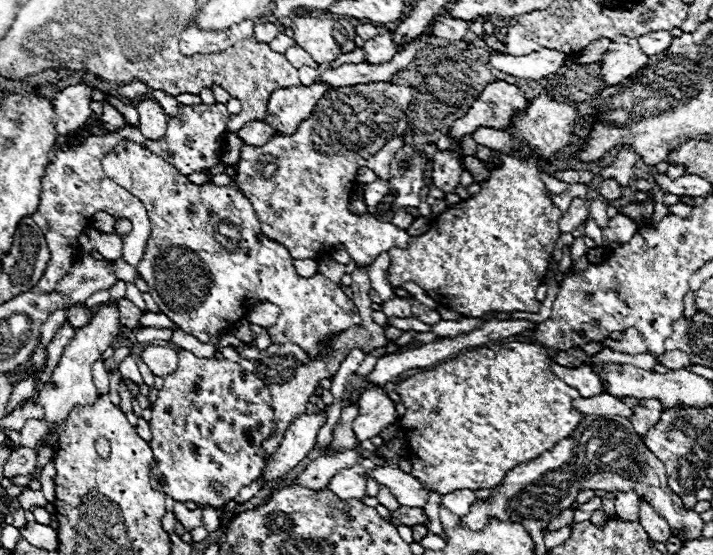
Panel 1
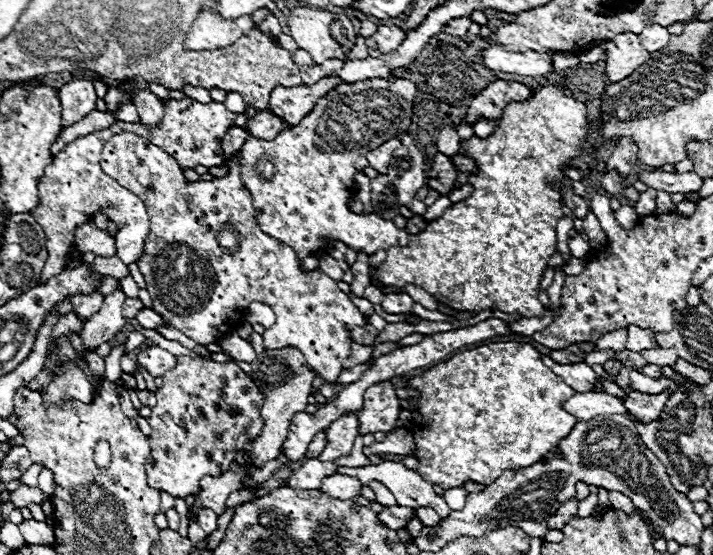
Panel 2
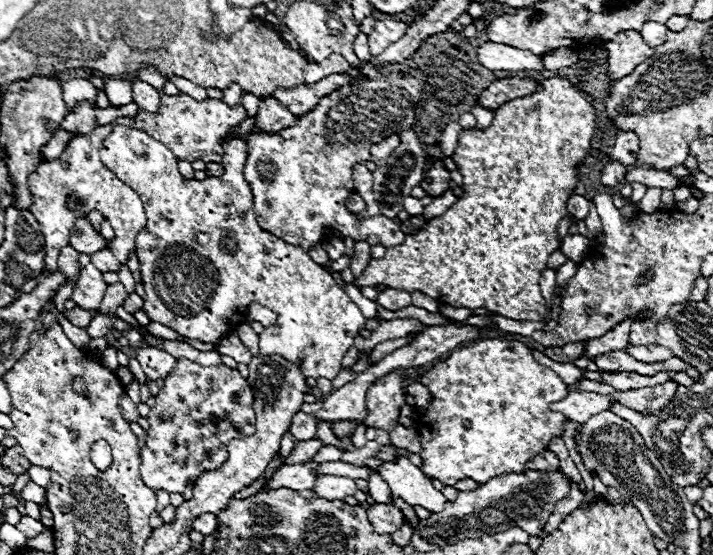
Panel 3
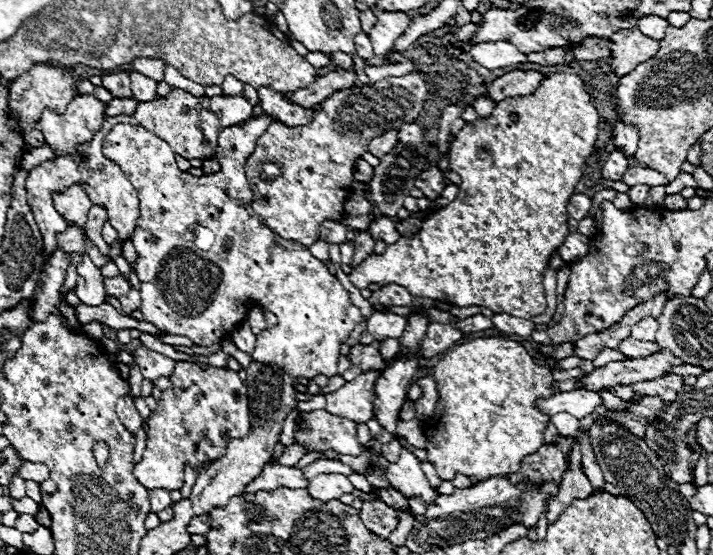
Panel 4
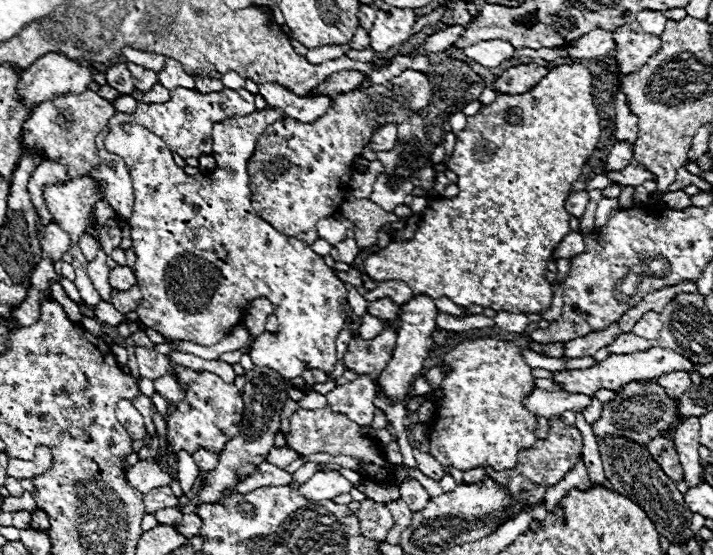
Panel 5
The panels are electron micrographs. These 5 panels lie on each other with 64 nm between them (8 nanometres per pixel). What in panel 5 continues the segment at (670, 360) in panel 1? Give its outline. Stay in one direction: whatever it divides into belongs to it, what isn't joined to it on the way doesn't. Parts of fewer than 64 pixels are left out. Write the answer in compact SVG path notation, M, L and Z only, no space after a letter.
M626 332L624 336L618 336L608 346L608 352L612 352L612 354L634 354L634 352L644 352L652 346L656 346L656 340L644 340L640 336L634 336L632 332Z

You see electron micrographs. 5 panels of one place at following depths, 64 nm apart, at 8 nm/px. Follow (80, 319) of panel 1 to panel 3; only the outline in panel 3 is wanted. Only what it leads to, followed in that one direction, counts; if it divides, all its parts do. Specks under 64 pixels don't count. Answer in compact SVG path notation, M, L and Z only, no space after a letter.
M88 262L78 274L72 300L84 310L94 310L94 308L100 308L104 290L106 290L106 282L102 278L102 272L92 262Z

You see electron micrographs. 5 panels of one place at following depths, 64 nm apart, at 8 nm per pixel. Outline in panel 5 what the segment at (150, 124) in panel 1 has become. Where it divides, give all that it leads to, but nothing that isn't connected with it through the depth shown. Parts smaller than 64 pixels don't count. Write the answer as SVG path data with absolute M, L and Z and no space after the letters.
M128 62L128 68L130 68L130 74L134 76L134 88L136 90L150 90L154 86L154 76L156 72L154 70L148 70L148 68L142 68L134 62Z

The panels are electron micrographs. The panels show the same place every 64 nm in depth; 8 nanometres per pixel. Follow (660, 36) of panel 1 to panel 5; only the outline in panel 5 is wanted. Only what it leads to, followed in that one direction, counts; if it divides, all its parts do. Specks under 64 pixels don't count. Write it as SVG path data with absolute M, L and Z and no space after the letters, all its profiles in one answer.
M642 10L642 12L638 12L636 20L644 28L644 32L650 32L650 34L656 34L656 36L660 36L664 32L664 26L666 26L666 16L662 12Z

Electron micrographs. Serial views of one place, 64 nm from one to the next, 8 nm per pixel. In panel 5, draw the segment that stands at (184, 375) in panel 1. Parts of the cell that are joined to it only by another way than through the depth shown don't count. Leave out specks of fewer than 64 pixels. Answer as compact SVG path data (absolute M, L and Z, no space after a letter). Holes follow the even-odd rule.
M178 368L176 374L178 374L182 388L186 390L186 400L182 400L176 408L168 406L168 416L164 418L166 424L168 424L168 428L166 428L168 444L172 444L172 448L176 452L180 448L184 448L192 454L198 446L212 450L212 452L220 452L230 438L240 434L240 420L242 420L242 410L244 410L242 394L238 392L238 388L234 384L226 384L220 376L216 376L212 372L196 372L196 370L190 370L190 368ZM144 460L144 462L138 462L136 466L126 468L126 482L132 488L138 488L138 492L146 494L152 488L170 484L172 478L170 478L170 472L168 470L164 472L160 468L158 460Z

